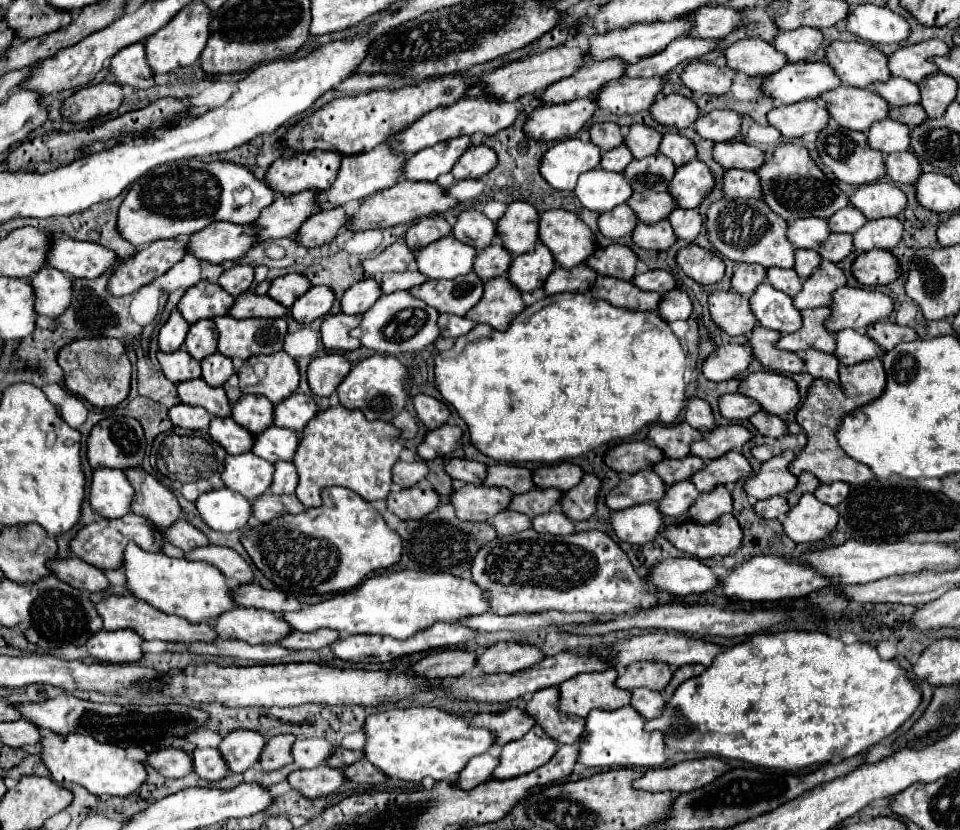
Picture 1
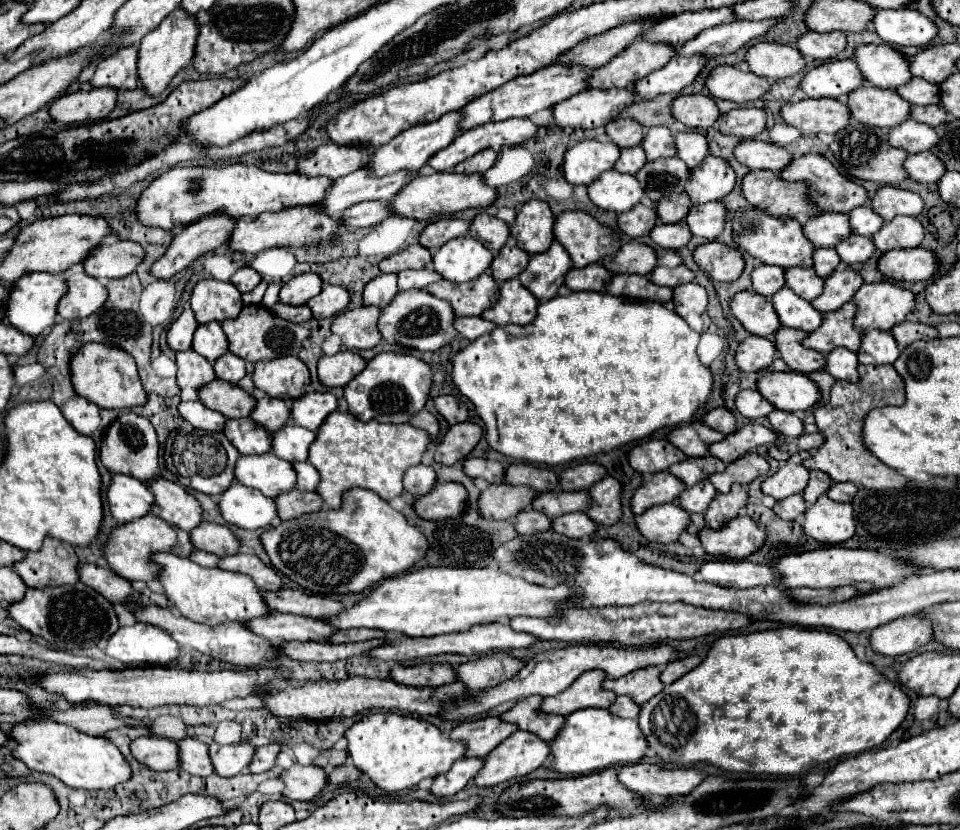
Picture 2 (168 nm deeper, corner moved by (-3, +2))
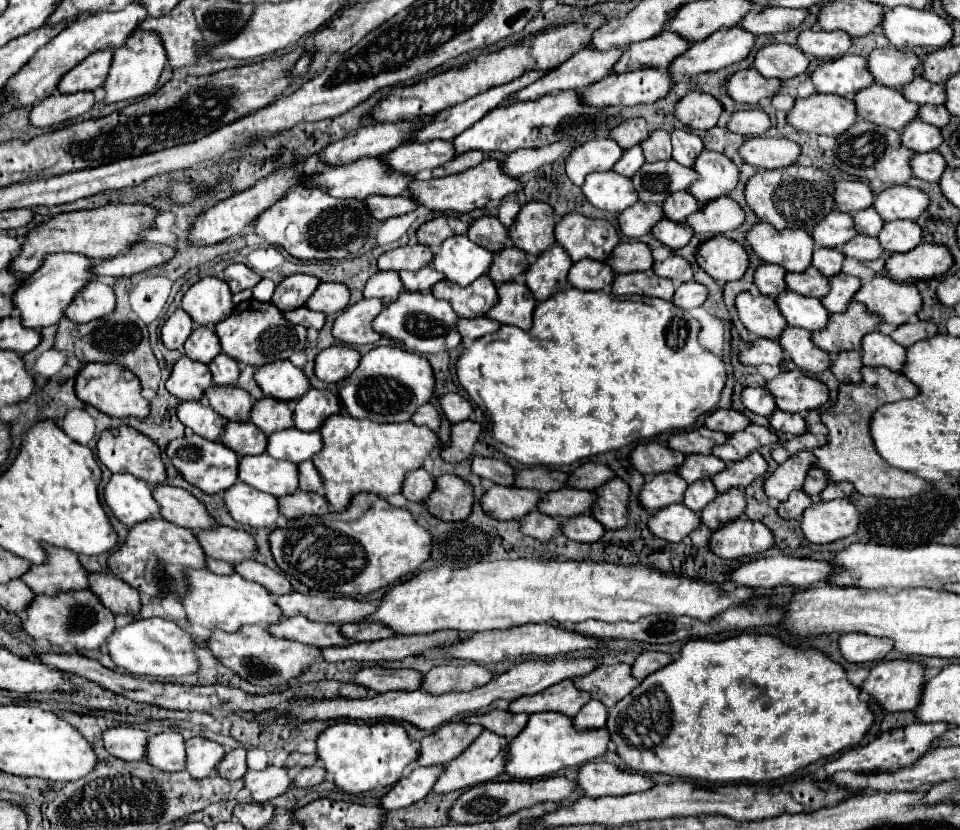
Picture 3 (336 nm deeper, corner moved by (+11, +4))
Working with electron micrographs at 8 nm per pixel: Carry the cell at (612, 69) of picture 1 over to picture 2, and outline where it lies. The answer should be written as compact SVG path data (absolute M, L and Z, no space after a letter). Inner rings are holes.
M633 42L623 54L617 54L607 66L591 74L591 88L627 88L651 74L653 70L663 68L679 50L663 42Z

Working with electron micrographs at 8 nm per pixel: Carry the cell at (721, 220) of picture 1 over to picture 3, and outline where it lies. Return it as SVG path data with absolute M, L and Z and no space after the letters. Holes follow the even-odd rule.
M757 222L745 240L763 262L779 264L787 272L803 272L811 264L813 238L801 228L779 232L767 222Z

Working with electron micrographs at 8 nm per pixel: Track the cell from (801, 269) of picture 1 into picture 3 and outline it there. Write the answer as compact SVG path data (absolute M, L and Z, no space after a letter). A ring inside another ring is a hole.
M815 248L811 266L815 266L823 276L835 276L841 270L843 254L837 248Z

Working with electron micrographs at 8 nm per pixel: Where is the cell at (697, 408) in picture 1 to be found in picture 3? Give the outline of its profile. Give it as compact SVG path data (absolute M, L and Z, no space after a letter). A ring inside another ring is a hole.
M719 408L719 410L711 412L711 414L705 418L705 426L707 426L709 430L719 430L719 432L725 432L725 434L739 432L739 430L743 430L747 424L749 424L749 420L747 420L741 412L731 410L731 408L729 408L729 410Z

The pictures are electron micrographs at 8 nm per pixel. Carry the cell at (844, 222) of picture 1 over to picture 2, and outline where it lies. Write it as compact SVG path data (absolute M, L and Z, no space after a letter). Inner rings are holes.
M869 206L853 210L849 216L851 216L851 230L861 236L873 236L885 224L885 220L879 214L875 214Z

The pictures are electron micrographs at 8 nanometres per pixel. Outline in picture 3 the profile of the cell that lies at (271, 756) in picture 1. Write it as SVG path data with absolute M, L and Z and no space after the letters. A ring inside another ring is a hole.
M243 746L231 750L223 758L223 762L217 766L217 772L219 772L219 776L223 776L227 780L243 778L245 772L247 772L247 750Z

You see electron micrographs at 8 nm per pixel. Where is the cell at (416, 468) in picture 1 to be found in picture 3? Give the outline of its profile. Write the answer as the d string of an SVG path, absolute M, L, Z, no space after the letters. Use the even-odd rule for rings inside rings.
M417 468L413 472L407 472L401 494L411 502L423 502L431 494L433 484L433 478L423 468Z

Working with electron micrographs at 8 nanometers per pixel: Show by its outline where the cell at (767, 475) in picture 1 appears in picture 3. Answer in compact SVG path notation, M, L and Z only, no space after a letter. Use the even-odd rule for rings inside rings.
M807 450L797 452L797 456L789 456L789 460L779 464L777 470L763 480L763 492L769 498L785 500L793 490L801 490L805 474L813 466L813 462L815 456Z

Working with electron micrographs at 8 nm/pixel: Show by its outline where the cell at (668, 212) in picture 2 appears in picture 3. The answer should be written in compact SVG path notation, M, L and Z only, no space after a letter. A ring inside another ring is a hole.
M673 192L673 196L669 196L663 204L665 218L673 222L683 222L689 214L697 210L699 210L699 202L689 192Z

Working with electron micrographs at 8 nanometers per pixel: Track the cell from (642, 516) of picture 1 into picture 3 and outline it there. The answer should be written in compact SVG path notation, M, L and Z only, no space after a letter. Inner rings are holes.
M671 504L669 508L653 512L647 526L649 532L657 538L667 542L681 542L691 530L701 526L701 520L685 504Z

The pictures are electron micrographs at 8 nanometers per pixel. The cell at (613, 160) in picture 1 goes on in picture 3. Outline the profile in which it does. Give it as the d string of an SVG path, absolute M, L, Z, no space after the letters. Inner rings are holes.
M633 146L633 148L627 148L621 154L621 160L617 160L617 166L613 166L613 170L619 172L621 176L631 178L643 166L643 162L645 162L645 158L643 158L641 148L639 146Z

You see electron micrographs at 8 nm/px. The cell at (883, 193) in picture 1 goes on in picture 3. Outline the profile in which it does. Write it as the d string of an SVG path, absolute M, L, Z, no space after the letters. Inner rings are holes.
M891 186L885 188L875 196L873 208L877 214L897 214L897 216L883 216L885 222L889 220L917 220L919 214L927 208L929 198L925 192L911 188L911 186Z

